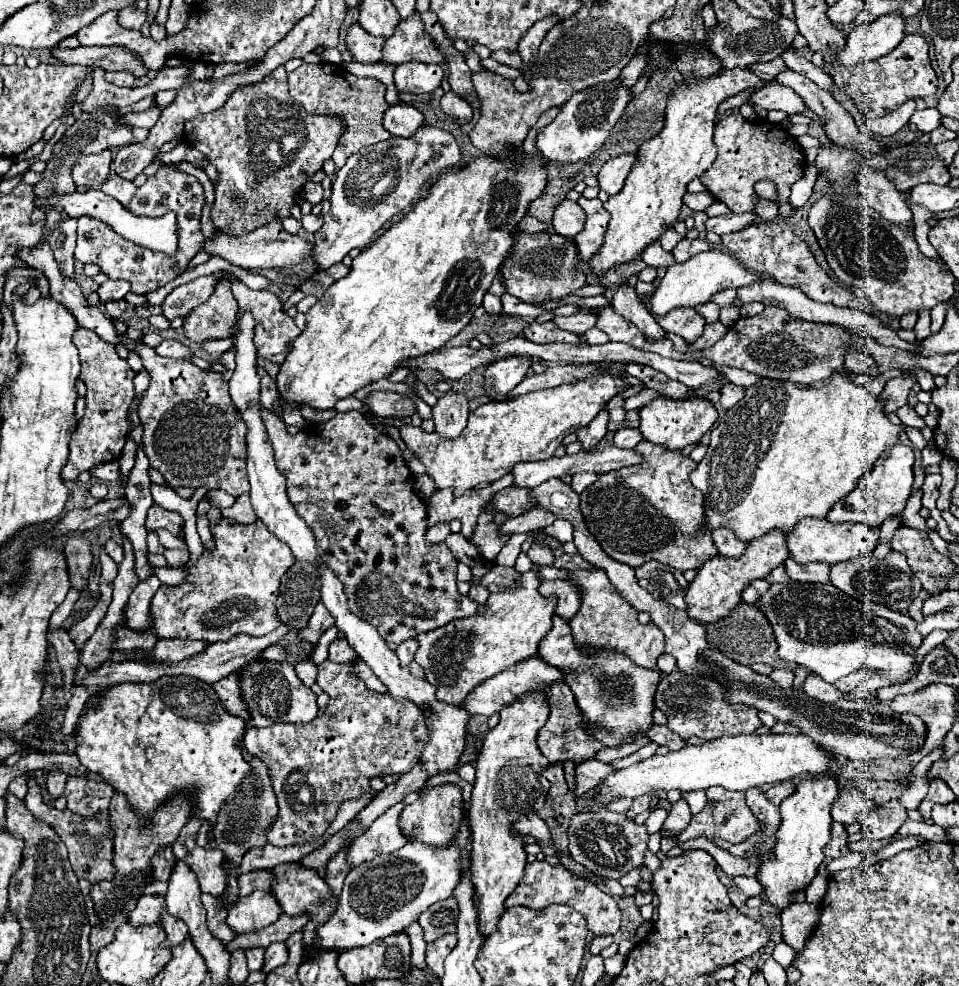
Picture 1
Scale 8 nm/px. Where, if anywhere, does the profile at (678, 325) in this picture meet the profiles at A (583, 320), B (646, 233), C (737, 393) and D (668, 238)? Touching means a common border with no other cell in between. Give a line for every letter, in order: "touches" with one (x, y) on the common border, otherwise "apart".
A: apart
B: apart
C: apart
D: apart

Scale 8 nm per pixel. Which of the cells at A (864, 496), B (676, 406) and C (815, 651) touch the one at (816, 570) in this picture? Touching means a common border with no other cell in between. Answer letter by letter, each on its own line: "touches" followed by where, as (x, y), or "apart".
A: apart
B: apart
C: touches (808, 582)

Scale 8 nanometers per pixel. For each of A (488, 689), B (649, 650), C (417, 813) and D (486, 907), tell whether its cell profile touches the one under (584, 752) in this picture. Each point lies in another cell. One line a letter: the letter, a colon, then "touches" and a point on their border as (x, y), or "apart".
A: touches (556, 683)
B: apart
C: apart
D: touches (542, 726)

